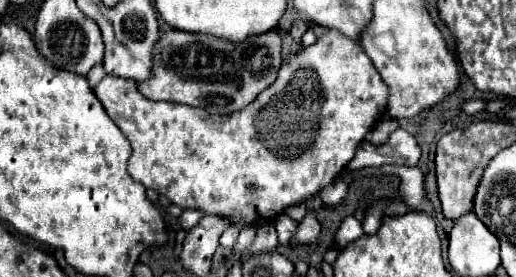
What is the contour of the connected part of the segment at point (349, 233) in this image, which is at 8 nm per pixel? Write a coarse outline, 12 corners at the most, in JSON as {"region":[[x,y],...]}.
{"region":[[342,220],[334,242],[338,248],[362,238],[360,220]]}

